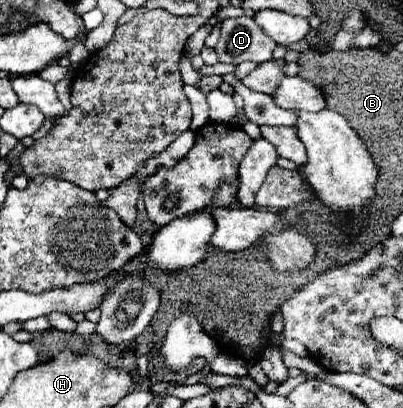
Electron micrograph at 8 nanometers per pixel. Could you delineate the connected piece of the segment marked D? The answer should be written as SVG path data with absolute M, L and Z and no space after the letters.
M252 17L224 19L220 25L220 41L216 53L222 63L240 65L242 61L264 63L272 57L276 43L252 21Z

